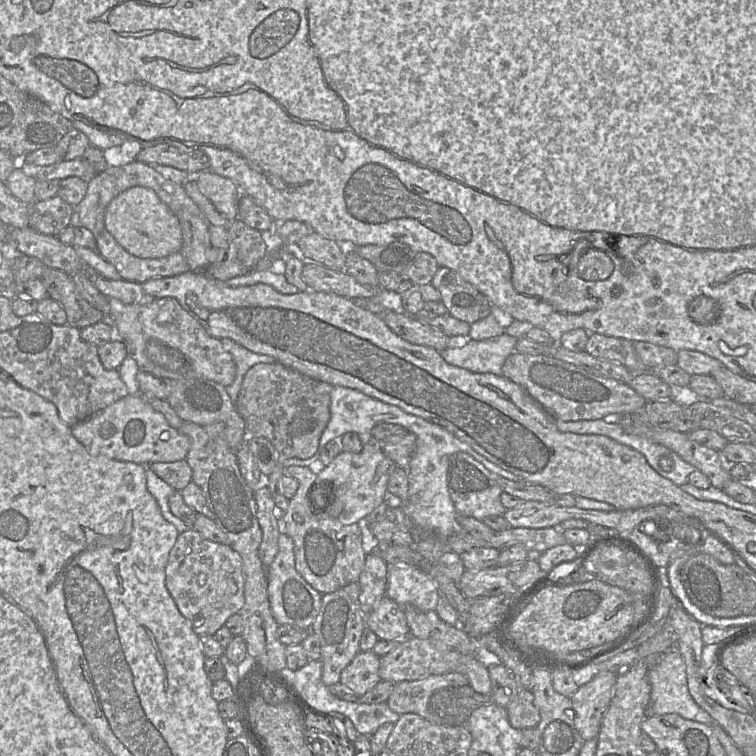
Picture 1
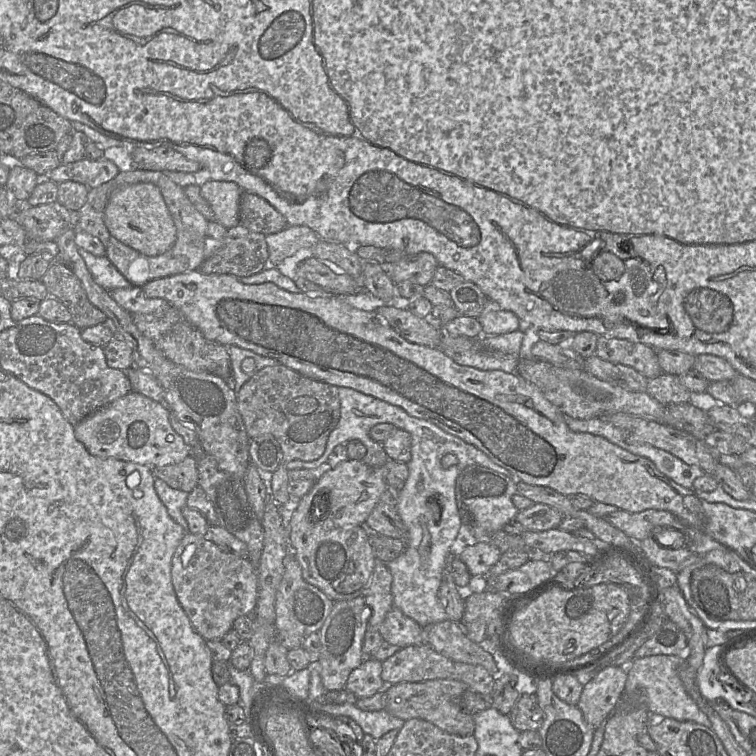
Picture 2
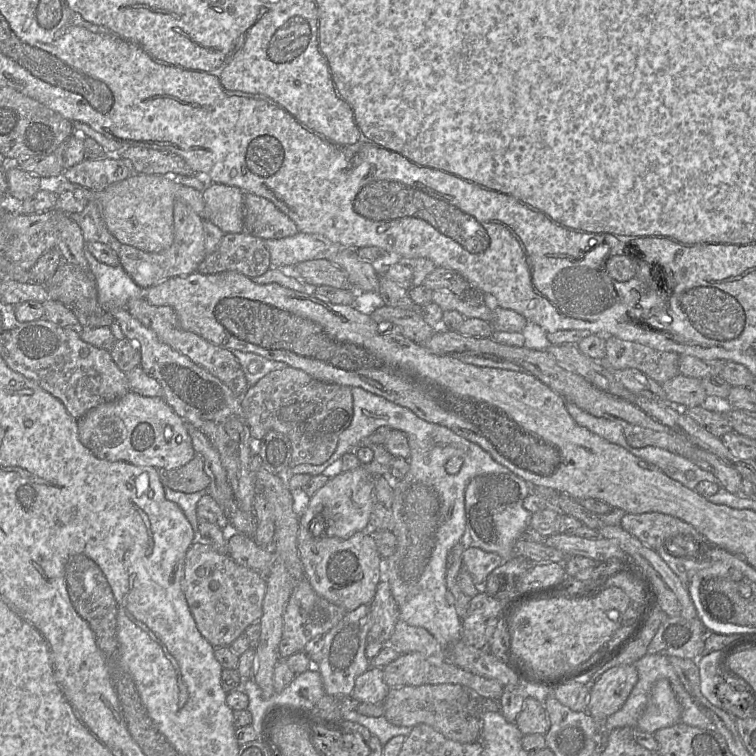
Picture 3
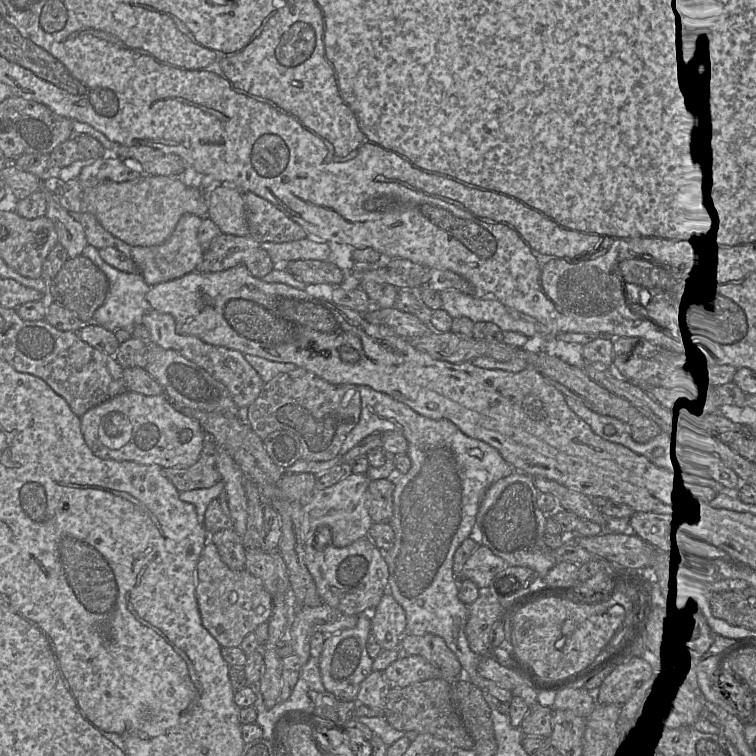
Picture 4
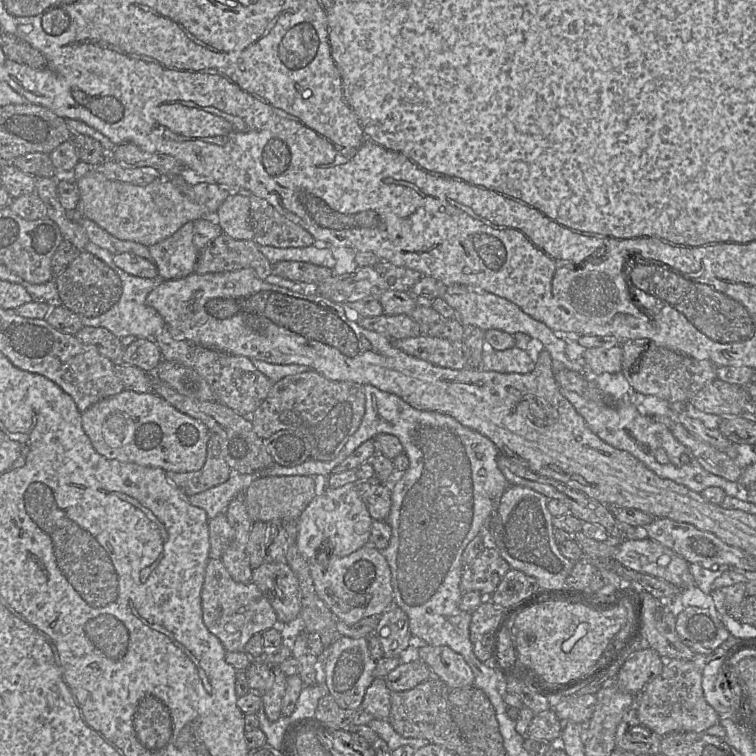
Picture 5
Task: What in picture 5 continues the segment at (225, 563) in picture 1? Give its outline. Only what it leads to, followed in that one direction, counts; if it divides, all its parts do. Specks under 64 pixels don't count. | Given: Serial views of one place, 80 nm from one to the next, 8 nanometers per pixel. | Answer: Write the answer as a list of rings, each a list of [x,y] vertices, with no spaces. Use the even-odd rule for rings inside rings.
[[[209,559],[201,591],[203,622],[207,629],[222,643],[226,651],[243,652],[249,639],[257,633],[276,627],[278,617],[272,605],[254,582],[240,583],[233,580],[221,559]]]

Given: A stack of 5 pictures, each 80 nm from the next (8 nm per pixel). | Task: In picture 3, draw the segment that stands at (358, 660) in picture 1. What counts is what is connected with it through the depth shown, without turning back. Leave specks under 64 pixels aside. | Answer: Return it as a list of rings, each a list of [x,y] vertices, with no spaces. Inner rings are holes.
[[[370,666],[356,678],[351,695],[359,702],[383,703],[389,689],[384,681],[383,668]]]

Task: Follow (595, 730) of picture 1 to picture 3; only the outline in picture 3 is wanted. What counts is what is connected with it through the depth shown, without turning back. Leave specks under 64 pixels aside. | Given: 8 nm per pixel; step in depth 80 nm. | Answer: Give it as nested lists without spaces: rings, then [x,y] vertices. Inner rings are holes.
[[[635,664],[608,669],[591,686],[586,712],[596,721],[605,721],[623,706],[637,681]]]

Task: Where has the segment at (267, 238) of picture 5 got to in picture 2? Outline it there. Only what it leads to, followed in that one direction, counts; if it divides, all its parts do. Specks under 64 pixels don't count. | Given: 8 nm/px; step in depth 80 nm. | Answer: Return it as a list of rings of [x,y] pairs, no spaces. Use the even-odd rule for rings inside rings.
[[[242,192],[239,206],[239,223],[253,232],[269,235],[287,227],[284,216],[264,198]]]

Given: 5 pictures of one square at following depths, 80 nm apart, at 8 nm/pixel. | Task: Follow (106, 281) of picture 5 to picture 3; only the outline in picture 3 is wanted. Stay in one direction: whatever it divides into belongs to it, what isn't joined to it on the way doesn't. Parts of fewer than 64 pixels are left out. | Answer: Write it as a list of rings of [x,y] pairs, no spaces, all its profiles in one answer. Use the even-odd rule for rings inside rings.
[[[62,260],[53,276],[45,283],[48,298],[57,300],[77,317],[79,327],[110,326],[114,317],[98,302],[96,280],[88,267]]]

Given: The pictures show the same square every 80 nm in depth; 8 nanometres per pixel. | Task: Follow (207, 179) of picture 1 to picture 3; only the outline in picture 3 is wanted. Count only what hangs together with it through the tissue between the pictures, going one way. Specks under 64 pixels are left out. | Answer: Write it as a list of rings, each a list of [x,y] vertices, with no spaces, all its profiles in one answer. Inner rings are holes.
[[[211,183],[202,191],[204,219],[218,226],[225,233],[244,231],[243,192],[235,186]]]

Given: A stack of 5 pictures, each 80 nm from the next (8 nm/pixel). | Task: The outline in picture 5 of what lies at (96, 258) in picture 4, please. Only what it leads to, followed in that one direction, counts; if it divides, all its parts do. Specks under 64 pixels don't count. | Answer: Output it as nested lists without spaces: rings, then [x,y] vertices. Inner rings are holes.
[[[90,241],[85,245],[84,251],[95,255],[117,273],[122,283],[122,293],[118,302],[105,313],[96,317],[80,316],[83,326],[104,327],[119,339],[129,335],[136,336],[137,338],[154,339],[156,335],[160,334],[167,325],[162,316],[154,308],[146,304],[146,297],[164,280],[143,278],[126,273],[115,265],[113,254],[110,251]]]

